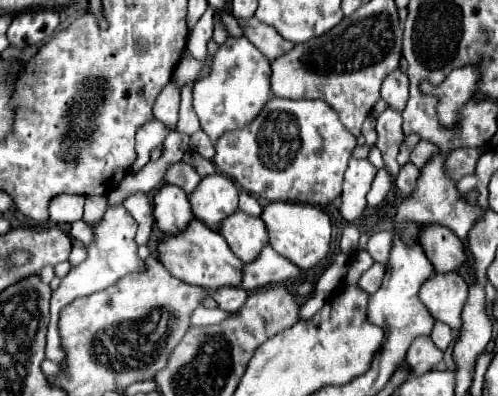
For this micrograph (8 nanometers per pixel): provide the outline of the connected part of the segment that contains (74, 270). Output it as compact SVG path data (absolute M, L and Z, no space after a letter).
M109 207L107 213L103 215L101 223L95 227L95 243L89 245L87 249L87 259L79 263L77 267L71 267L71 271L61 279L61 285L57 291L53 291L51 297L51 321L49 321L49 331L47 331L47 347L45 353L51 361L59 363L65 353L61 351L61 341L59 341L59 331L57 331L57 319L61 307L71 303L77 297L91 295L95 291L103 291L111 287L117 279L133 273L133 271L143 271L143 261L137 257L137 243L135 243L135 231L137 231L137 221L125 211L125 207Z

